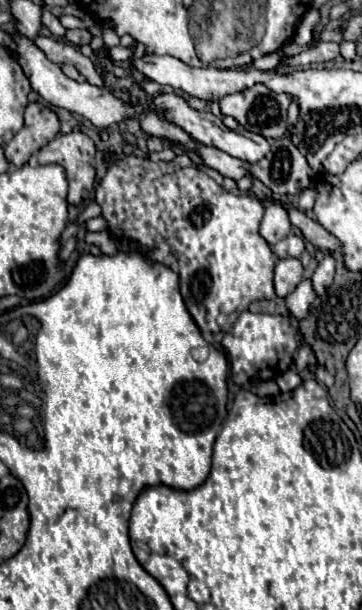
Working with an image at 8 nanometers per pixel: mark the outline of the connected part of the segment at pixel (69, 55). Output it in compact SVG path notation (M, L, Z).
M37 36L35 46L39 50L45 52L45 56L55 62L55 64L73 64L85 78L87 82L95 84L95 86L103 86L101 76L95 72L95 66L89 58L85 58L77 48L73 48L71 44L61 44L57 42L53 36Z

